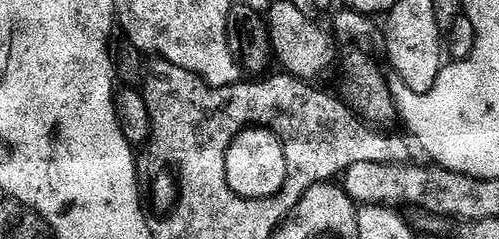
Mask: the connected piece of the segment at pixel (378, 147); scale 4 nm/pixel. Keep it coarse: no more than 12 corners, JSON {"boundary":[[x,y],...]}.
{"boundary":[[292,75],[261,84],[262,127],[284,148],[280,192],[357,162],[414,165],[410,134],[364,124]]}

